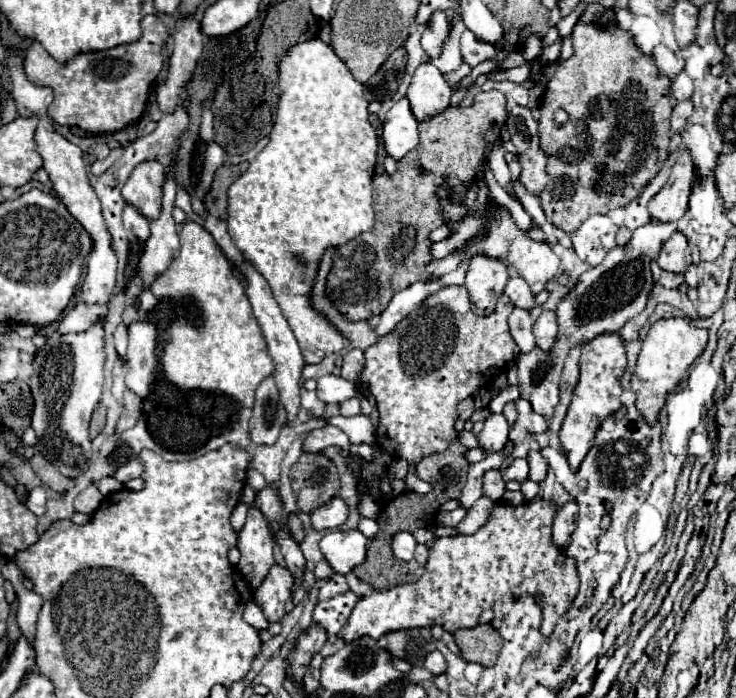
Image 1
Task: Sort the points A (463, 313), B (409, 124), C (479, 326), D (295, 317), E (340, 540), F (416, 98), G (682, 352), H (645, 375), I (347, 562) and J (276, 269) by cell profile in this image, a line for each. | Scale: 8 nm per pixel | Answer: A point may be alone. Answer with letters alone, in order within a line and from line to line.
A C
B
D J
E I
F
G H

